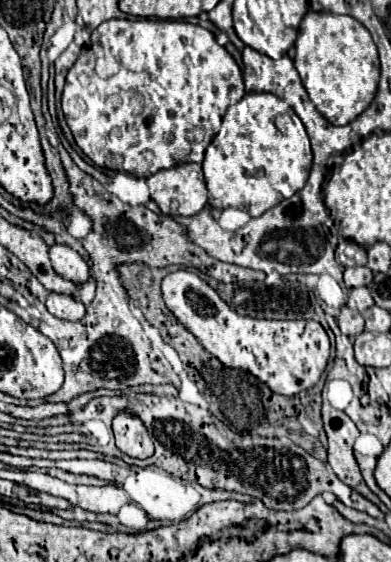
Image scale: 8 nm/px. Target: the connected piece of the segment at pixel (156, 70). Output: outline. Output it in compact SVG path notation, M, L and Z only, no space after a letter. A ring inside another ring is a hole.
M110 19L110 21L104 21L98 29L92 31L90 47L86 47L82 51L82 55L78 57L74 67L68 71L64 93L62 93L62 109L64 109L64 115L66 115L66 123L72 129L76 145L98 167L110 169L110 171L126 171L126 173L132 173L136 177L148 179L156 171L170 169L170 167L174 167L178 163L188 163L188 161L202 163L204 151L208 149L210 141L218 133L226 109L236 104L243 97L244 83L242 82L242 75L242 71L240 71L238 63L234 61L234 57L222 45L216 43L214 35L208 29L204 29L200 25L194 25L194 23L188 23L188 21L164 21L164 19L136 19L136 21L130 21L130 19Z

